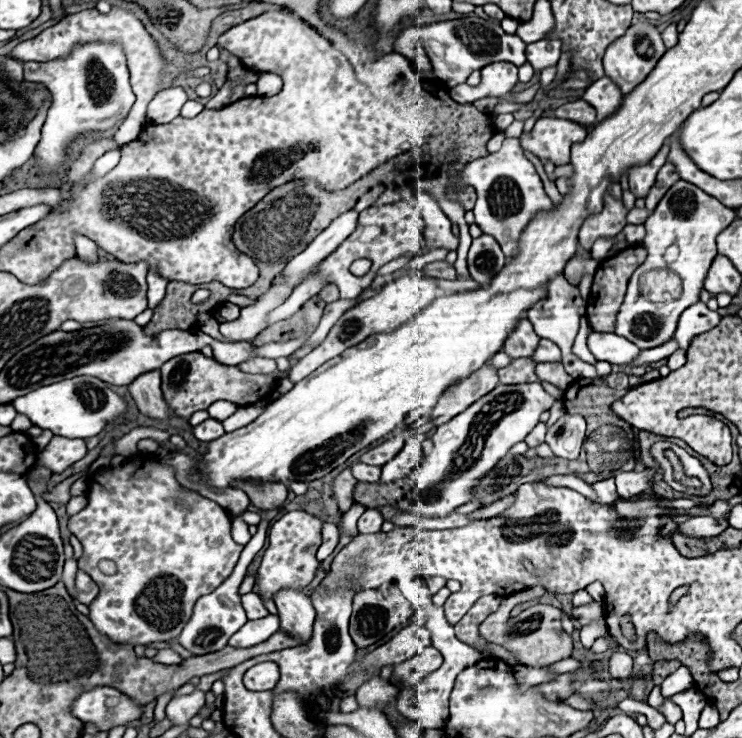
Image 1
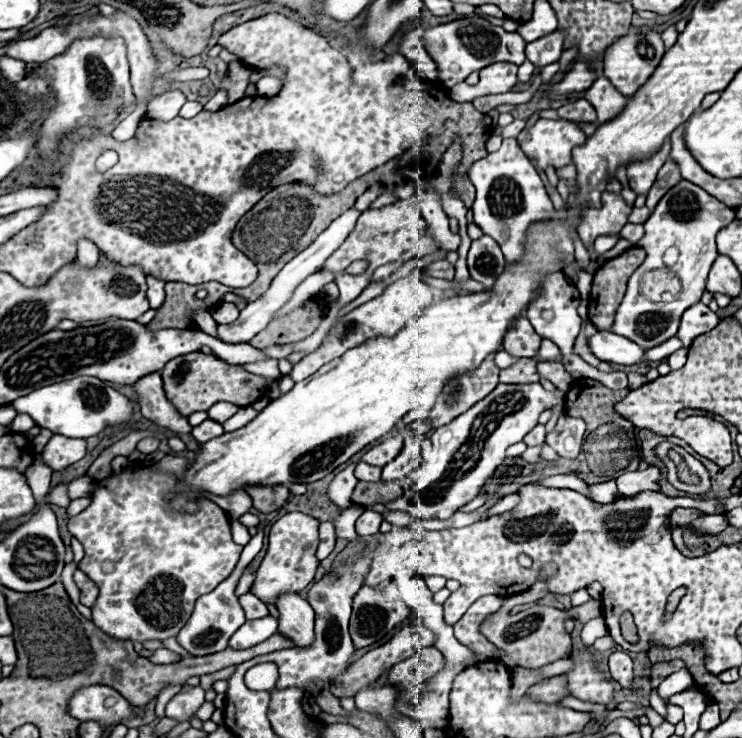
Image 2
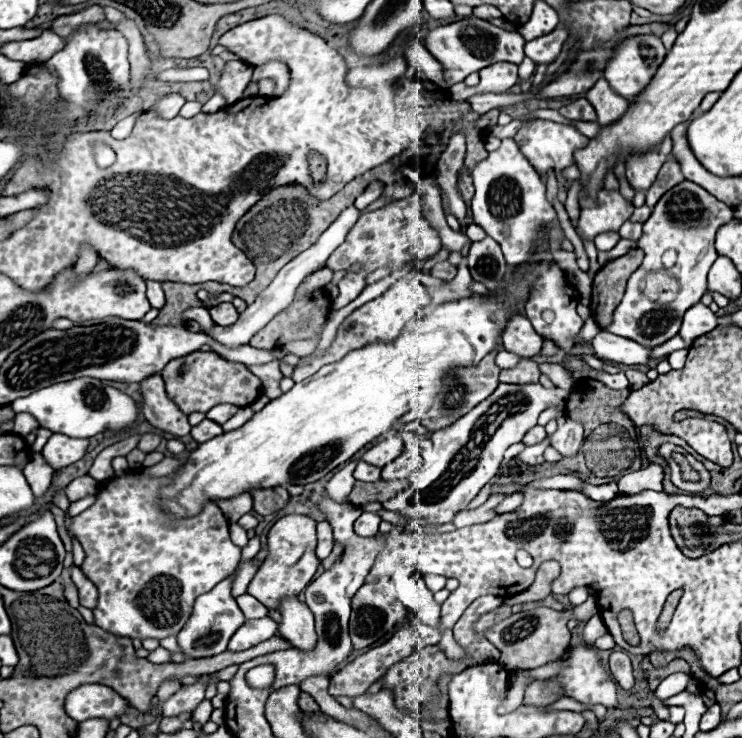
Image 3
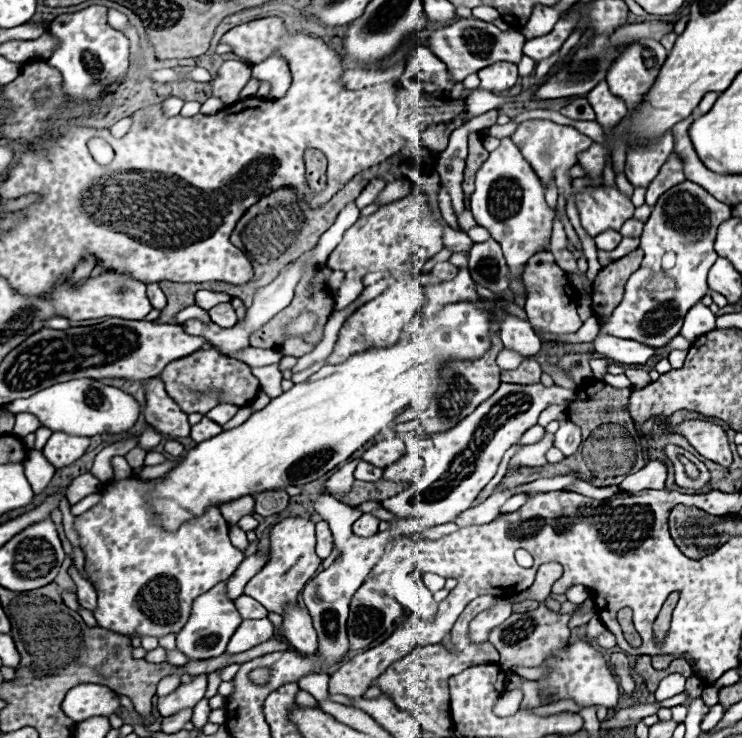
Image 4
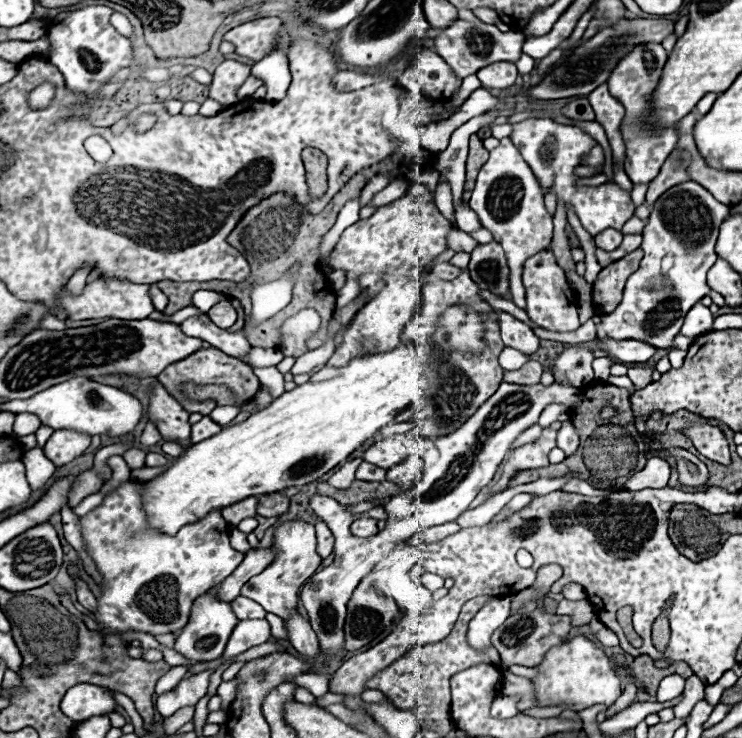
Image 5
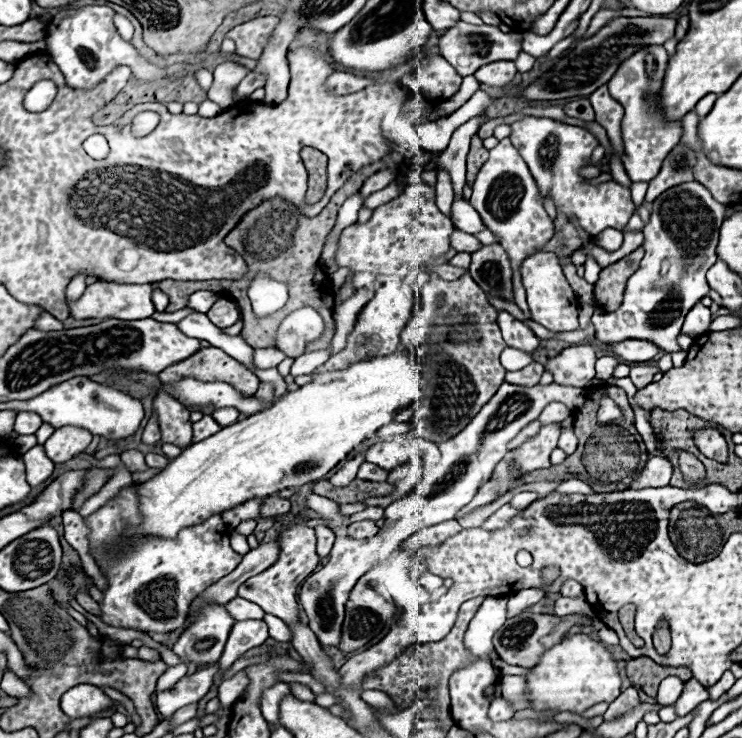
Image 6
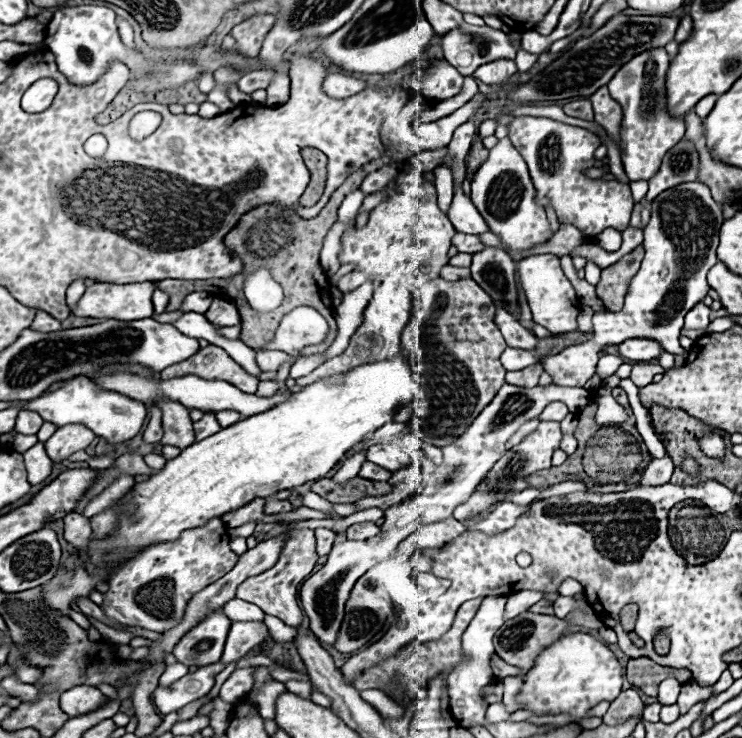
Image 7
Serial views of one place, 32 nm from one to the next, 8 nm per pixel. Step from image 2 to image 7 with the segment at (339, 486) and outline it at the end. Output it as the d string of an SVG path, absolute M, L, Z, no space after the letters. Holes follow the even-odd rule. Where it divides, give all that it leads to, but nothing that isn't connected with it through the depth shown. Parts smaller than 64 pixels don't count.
M356 452L354 456L350 456L344 464L342 464L342 468L334 474L334 480L336 482L348 482L350 478L354 478L354 476L358 476L358 472L360 472L360 468L362 468L362 464L366 462L366 452Z

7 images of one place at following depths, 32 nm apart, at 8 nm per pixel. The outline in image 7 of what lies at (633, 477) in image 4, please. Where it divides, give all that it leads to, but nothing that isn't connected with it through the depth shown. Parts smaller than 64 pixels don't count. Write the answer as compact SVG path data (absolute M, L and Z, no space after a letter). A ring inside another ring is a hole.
M654 458L644 474L642 474L642 480L640 480L640 486L648 486L648 484L664 484L670 480L672 476L672 470L674 470L674 462L672 458Z

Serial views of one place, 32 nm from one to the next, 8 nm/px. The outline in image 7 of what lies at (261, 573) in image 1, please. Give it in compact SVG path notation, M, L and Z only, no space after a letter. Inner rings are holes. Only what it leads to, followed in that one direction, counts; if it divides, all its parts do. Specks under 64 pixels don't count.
M290 530L288 536L290 538L284 544L284 550L280 554L278 564L274 568L270 568L268 572L246 580L238 588L236 596L246 600L246 602L252 598L252 602L256 606L260 606L266 614L276 616L284 624L298 628L302 624L302 618L304 618L300 608L298 608L298 590L300 590L300 584L306 580L306 576L310 576L312 568L316 566L318 554L316 554L316 540L314 540L314 532L312 530Z

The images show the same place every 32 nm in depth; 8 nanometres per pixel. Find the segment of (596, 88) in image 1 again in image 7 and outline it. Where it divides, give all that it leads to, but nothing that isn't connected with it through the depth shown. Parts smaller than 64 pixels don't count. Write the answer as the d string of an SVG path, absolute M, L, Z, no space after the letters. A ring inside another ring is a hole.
M602 86L598 92L594 92L590 96L590 102L594 106L596 122L602 124L608 130L608 134L618 142L620 140L620 120L622 120L620 104L610 98L606 86Z

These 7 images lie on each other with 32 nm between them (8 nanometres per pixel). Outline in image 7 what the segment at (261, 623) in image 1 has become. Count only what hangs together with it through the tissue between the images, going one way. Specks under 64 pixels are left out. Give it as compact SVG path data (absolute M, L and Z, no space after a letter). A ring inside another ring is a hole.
M232 622L226 648L222 654L222 660L230 664L232 660L242 658L250 648L262 644L266 636L266 626L258 622Z

